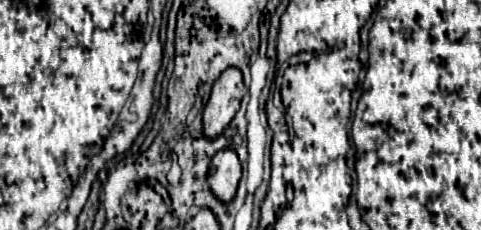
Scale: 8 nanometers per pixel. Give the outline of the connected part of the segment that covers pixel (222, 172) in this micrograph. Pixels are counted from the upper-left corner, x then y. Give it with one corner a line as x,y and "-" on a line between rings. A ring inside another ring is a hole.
232,148
218,150
208,170
208,184
216,194
216,198
220,198
222,202
230,202
236,194
240,174
242,174
242,166
236,152

